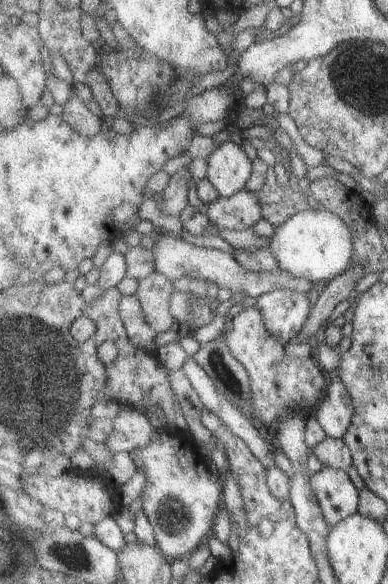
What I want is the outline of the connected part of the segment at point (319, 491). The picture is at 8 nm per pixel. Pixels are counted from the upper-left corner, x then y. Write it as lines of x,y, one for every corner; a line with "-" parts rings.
324,467
310,478
327,522
333,527
358,512
360,490
355,488
346,470

